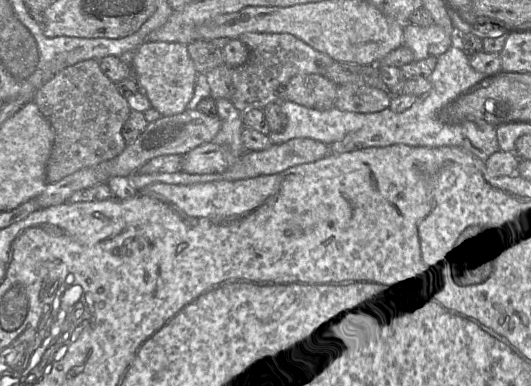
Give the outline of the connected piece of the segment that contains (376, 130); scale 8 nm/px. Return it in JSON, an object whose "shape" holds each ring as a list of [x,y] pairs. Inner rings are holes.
{"shape":[[[455,42],[445,53],[437,57],[436,66],[428,78],[431,83],[430,91],[417,97],[416,102],[407,110],[395,113],[388,107],[376,113],[356,113],[336,108],[321,111],[291,101],[279,101],[288,124],[282,132],[271,132],[268,137],[272,144],[281,144],[295,138],[310,138],[331,145],[350,135],[356,148],[387,147],[396,144],[431,148],[459,147],[485,162],[490,155],[499,151],[496,136],[499,124],[476,124],[474,121],[447,124],[440,119],[440,109],[445,104],[456,100],[463,91],[485,76],[486,74],[470,66],[469,57],[458,42]]]}

